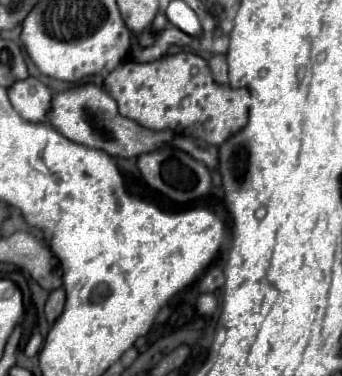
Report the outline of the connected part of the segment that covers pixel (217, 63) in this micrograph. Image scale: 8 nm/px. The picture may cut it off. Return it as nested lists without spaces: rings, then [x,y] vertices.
[[[212,56],[208,62],[212,76],[218,84],[228,84],[228,66],[226,66],[226,58],[224,56]]]

